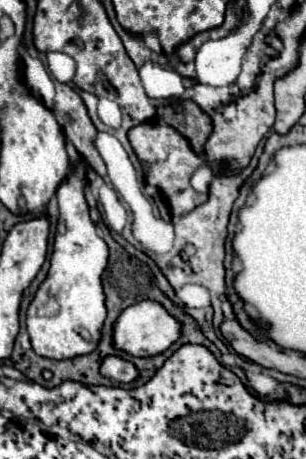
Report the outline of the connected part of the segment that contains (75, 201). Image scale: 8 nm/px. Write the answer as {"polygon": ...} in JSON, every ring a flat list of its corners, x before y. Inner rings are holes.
{"polygon":[[80,159,76,165,72,165,68,177,56,191,60,215,50,271,26,311,26,329,32,349,36,355,48,359,70,359,94,351,100,339,102,323,106,319,100,277,108,263,108,245,102,237,98,237,96,225,92,223,88,213,88,203,84,197,88,171,88,163]]}

